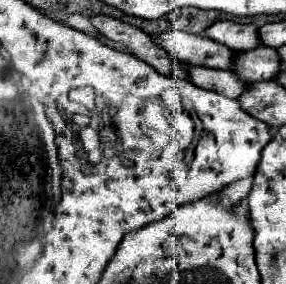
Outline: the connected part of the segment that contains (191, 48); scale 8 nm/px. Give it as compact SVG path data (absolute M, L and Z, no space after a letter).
M165 31L155 37L155 43L181 63L211 69L231 69L233 63L233 51L225 45L217 45L209 37L191 35L183 31Z

